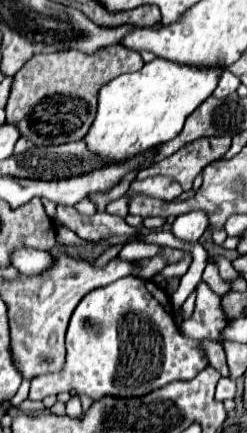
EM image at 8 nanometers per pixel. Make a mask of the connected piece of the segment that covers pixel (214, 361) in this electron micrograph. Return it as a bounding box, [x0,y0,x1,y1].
[202,341,230,377]

